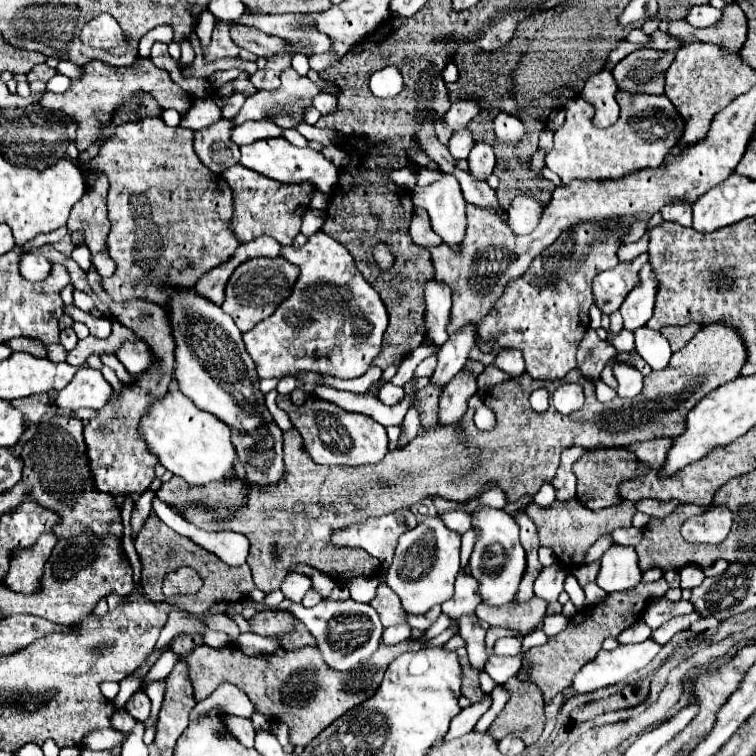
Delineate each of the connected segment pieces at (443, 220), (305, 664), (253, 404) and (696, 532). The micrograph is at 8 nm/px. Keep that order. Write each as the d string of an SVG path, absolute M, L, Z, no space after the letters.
M441 172L441 178L425 188L411 192L415 206L423 206L431 216L433 230L445 244L457 248L465 234L465 198L459 182L449 172Z
M405 640L397 646L377 648L369 658L369 664L361 664L349 672L331 670L315 646L305 646L299 650L287 650L285 656L245 656L237 646L211 648L207 644L193 648L185 662L189 666L189 678L195 690L195 700L205 700L219 684L229 682L243 690L255 706L255 712L263 714L269 722L281 720L289 726L289 744L303 748L321 730L325 730L333 720L343 716L353 706L365 702L379 688L383 674L391 660L403 652L417 652L423 648L423 640Z
M171 290L169 318L173 324L173 338L175 338L175 378L179 382L179 390L191 398L201 410L211 412L229 428L237 428L239 432L253 432L253 428L261 428L261 424L269 424L273 420L271 412L265 406L265 396L259 390L259 376L255 372L255 364L245 350L241 340L241 332L235 326L233 318L229 318L219 306L211 304L209 300L197 296L193 290Z
M713 508L711 512L691 518L683 524L681 536L693 544L719 544L727 538L733 524L733 514L727 508Z

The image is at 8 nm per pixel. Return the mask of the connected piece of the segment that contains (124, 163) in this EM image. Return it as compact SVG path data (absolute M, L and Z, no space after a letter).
M141 118L137 122L129 122L129 124L123 124L117 128L115 136L109 138L105 142L105 146L99 150L99 154L89 160L87 164L79 164L78 150L76 148L76 142L71 140L69 146L67 146L67 156L69 160L73 160L78 168L83 170L83 178L87 185L87 178L91 172L105 172L107 178L109 178L109 196L107 196L107 210L109 210L109 220L111 220L111 234L109 234L109 252L111 252L111 258L115 260L117 268L113 272L113 276L105 278L103 280L103 286L107 290L107 294L121 302L121 300L127 300L127 298L145 298L145 300L151 300L151 302L157 302L157 304L165 304L165 296L161 296L161 292L157 292L157 284L173 284L173 288L193 288L197 284L197 280L209 272L209 268L217 268L217 264L225 264L225 260L231 260L233 258L233 252L241 246L241 242L237 240L235 232L231 230L231 224L233 224L233 192L229 188L229 184L223 180L223 176L211 172L201 160L199 156L195 154L193 150L193 140L195 140L195 130L191 128L183 128L183 126L167 126L163 122L163 118Z

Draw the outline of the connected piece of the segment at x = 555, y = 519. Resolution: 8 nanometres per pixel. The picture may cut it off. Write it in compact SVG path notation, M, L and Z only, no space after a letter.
M571 500L571 502L555 502L549 508L539 508L537 504L529 504L525 508L525 514L535 522L537 532L539 532L539 540L541 546L549 546L557 560L565 566L579 566L583 564L583 556L585 550L605 532L613 532L617 528L629 528L631 520L635 516L635 504L631 500L623 500L621 504L613 506L613 508L603 508L603 510L589 510L585 508L579 500Z

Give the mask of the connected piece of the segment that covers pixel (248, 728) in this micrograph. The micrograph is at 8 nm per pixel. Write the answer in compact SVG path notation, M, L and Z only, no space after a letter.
M225 714L221 716L221 728L223 732L231 734L237 742L241 742L247 748L253 748L253 738L255 738L255 728L251 724L251 718L239 718Z

